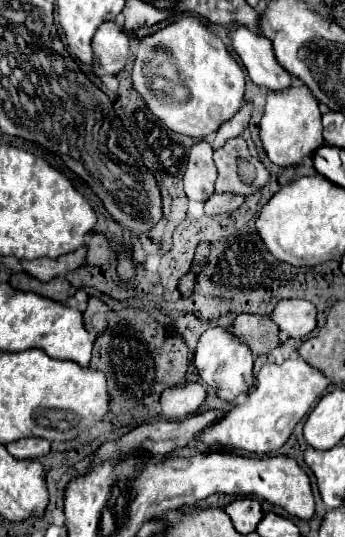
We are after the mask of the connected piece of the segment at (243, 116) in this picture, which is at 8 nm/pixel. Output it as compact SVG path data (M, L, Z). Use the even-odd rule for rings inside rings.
M244 103L242 109L216 131L216 139L212 141L212 147L216 149L216 147L224 145L226 139L242 135L242 133L248 129L248 119L250 119L250 115L252 115L252 103Z

